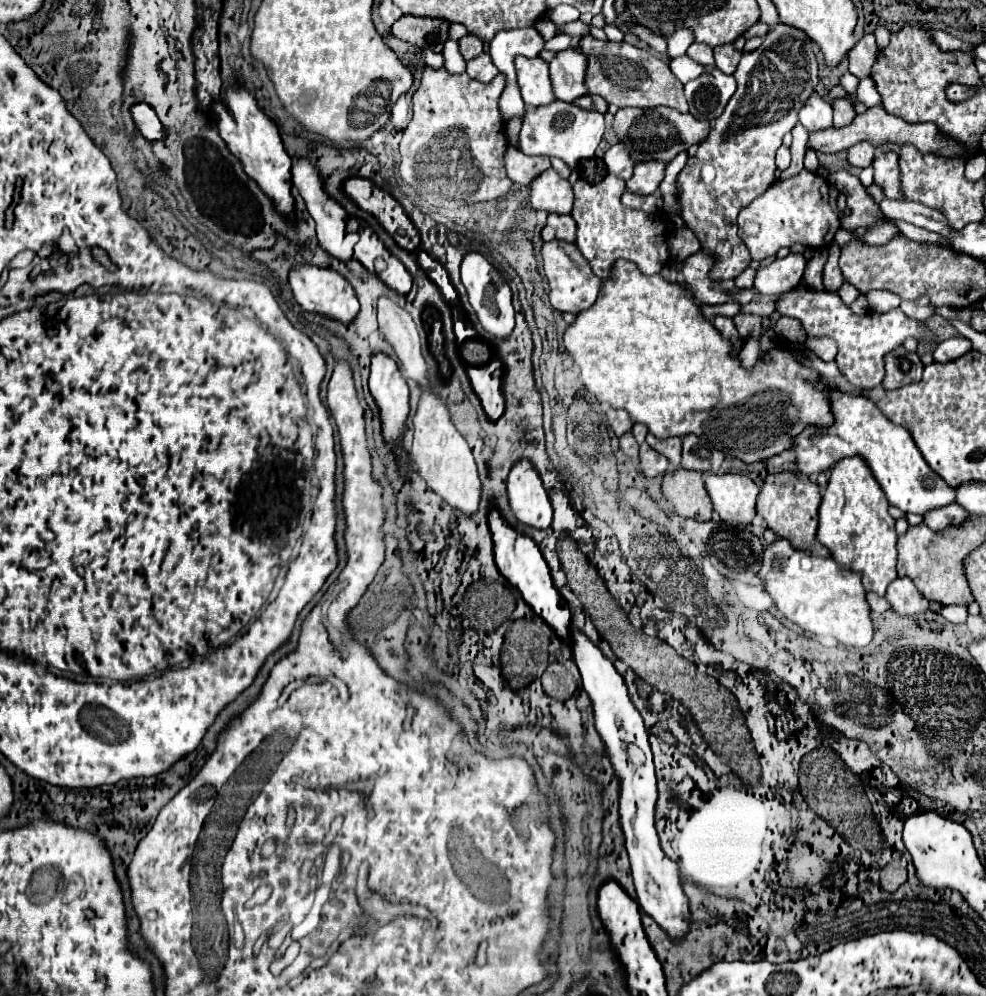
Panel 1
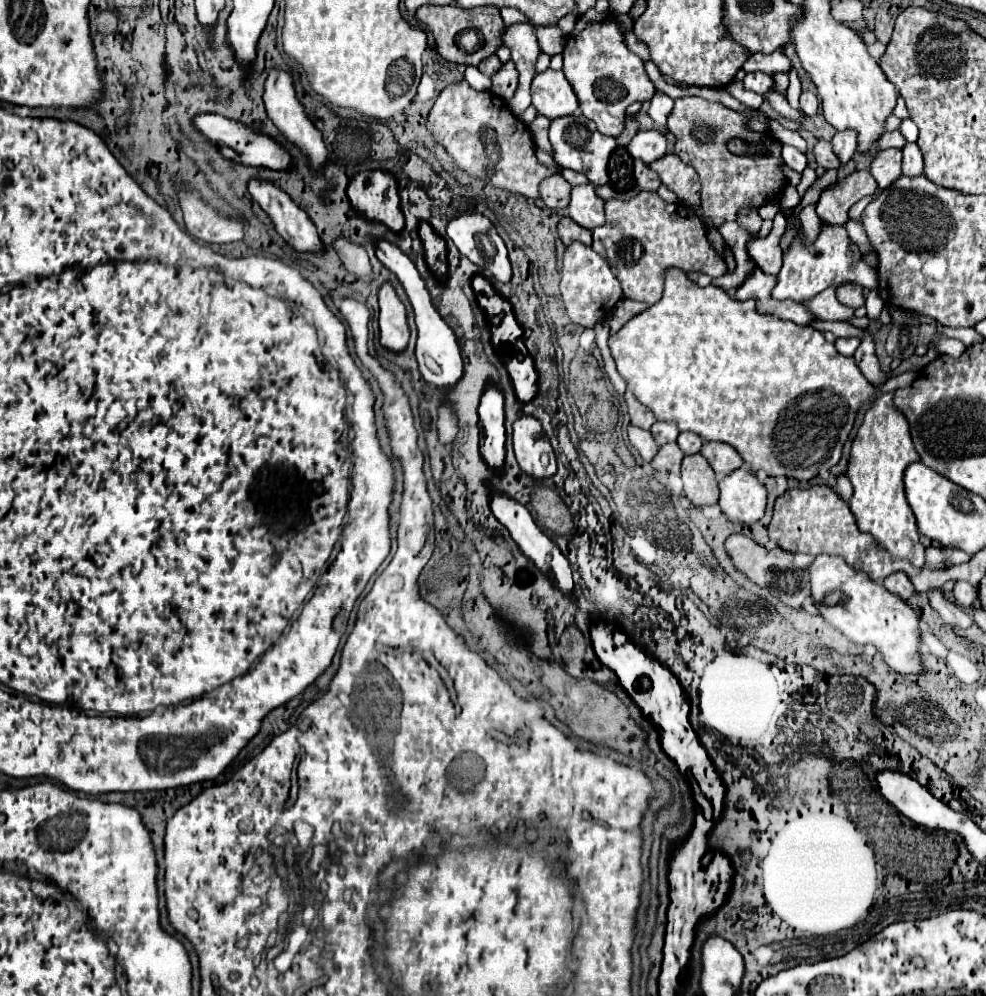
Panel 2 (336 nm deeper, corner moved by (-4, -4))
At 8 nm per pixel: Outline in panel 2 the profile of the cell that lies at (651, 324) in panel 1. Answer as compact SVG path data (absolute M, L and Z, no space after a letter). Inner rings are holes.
M669 270L669 274L665 276L663 298L657 304L649 306L645 312L641 312L635 318L631 318L615 336L611 336L609 338L609 348L611 348L611 354L615 358L619 374L627 382L627 388L637 396L637 400L641 404L645 404L653 414L657 414L657 420L673 420L673 422L677 422L679 430L683 430L683 432L689 430L689 432L699 434L703 440L719 440L719 442L725 442L725 444L733 446L741 454L745 464L749 464L749 468L753 472L769 470L769 476L787 476L787 478L795 478L799 482L807 482L807 480L815 478L821 468L829 470L841 460L843 444L849 438L849 432L851 432L851 428L855 424L857 410L859 410L859 406L863 402L873 400L879 394L895 392L899 388L905 388L917 376L913 370L909 370L909 372L891 376L881 388L875 388L873 384L869 384L865 380L865 376L857 368L855 360L849 358L849 356L839 354L835 350L835 346L831 342L827 342L819 330L803 328L803 326L797 326L793 322L785 322L785 320L779 320L779 318L773 318L773 316L763 316L763 314L759 314L755 310L755 302L753 300L745 300L745 302L733 300L733 298L729 298L729 294L723 288L713 286L713 284L701 288L701 286L697 286L697 282L689 280L679 270Z

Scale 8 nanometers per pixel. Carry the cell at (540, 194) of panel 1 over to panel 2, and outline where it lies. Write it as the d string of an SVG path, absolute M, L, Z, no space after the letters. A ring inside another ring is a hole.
M591 182L571 190L567 212L579 226L589 230L605 224L605 202L595 194L595 186L591 186Z

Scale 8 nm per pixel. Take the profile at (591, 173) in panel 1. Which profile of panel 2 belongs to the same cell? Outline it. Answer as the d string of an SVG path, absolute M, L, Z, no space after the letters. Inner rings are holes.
M617 147L607 162L607 174L609 174L609 185L617 192L624 193L635 186L633 172L633 158L626 147Z

